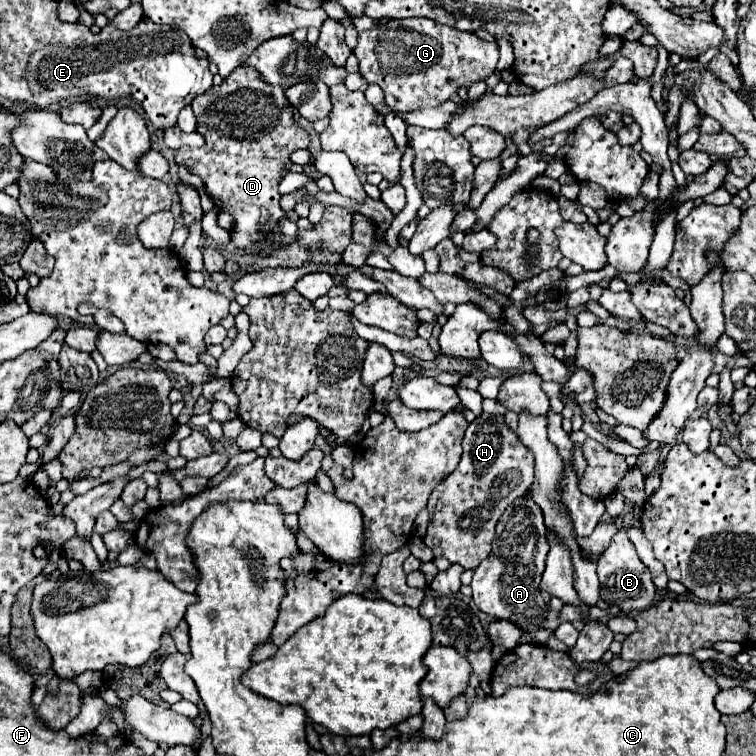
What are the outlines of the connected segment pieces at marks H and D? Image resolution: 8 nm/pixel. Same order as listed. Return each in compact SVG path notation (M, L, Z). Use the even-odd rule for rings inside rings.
M482 414L470 426L466 428L464 440L462 440L462 458L452 474L444 478L442 484L434 488L428 500L428 510L430 510L430 524L424 536L424 544L432 550L434 558L444 556L452 564L460 564L464 568L476 568L492 550L492 540L494 540L494 530L496 524L502 516L502 512L518 498L524 496L534 482L534 456L518 436L504 424L502 416L490 416Z
M238 66L238 70L232 70L228 78L222 80L220 86L212 86L206 90L202 96L194 98L190 104L196 120L198 120L198 132L204 136L206 144L196 150L176 150L176 162L186 164L192 174L198 174L216 204L216 208L230 212L236 218L236 226L230 232L234 246L246 248L250 244L256 244L260 238L264 238L272 228L276 228L278 220L284 216L280 208L280 194L278 194L278 176L282 170L292 166L290 154L296 148L306 148L310 138L304 132L304 128L292 118L292 106L284 96L282 86L272 86L260 80L260 74L254 68ZM266 208L270 212L268 224L260 230L258 220L260 220L260 210Z

